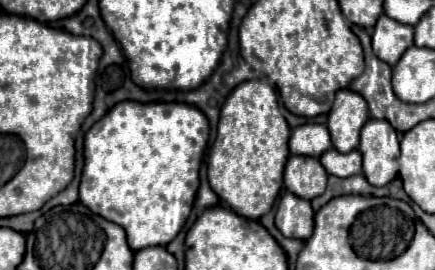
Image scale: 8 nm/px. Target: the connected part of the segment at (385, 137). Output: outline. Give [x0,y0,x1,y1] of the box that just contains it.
[359,118,399,186]

